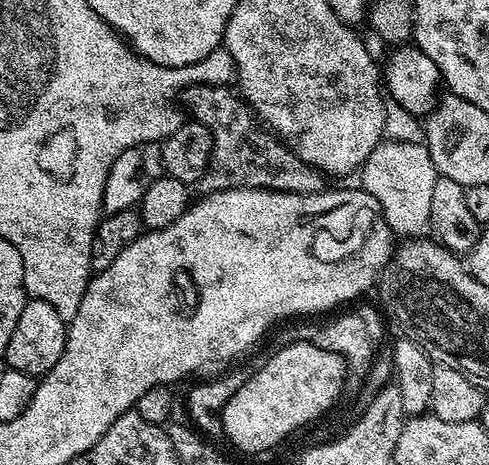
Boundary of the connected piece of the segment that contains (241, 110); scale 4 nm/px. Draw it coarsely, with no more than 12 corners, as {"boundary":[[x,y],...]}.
{"boundary":[[190,85],[212,132],[198,183],[316,193],[326,177],[264,128],[239,92]]}

